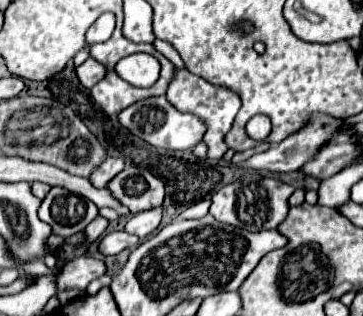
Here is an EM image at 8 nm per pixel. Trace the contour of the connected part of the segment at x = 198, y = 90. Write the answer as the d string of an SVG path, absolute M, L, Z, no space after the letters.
M176 69L174 79L170 81L170 87L166 91L166 97L178 111L192 113L192 115L198 115L200 119L204 119L204 123L208 125L208 131L204 135L204 143L208 145L208 159L222 159L224 153L228 151L226 143L224 143L224 135L230 131L232 121L240 109L238 95L232 91L226 91L222 87L214 87L208 81L204 81L202 77L196 77L186 69Z

